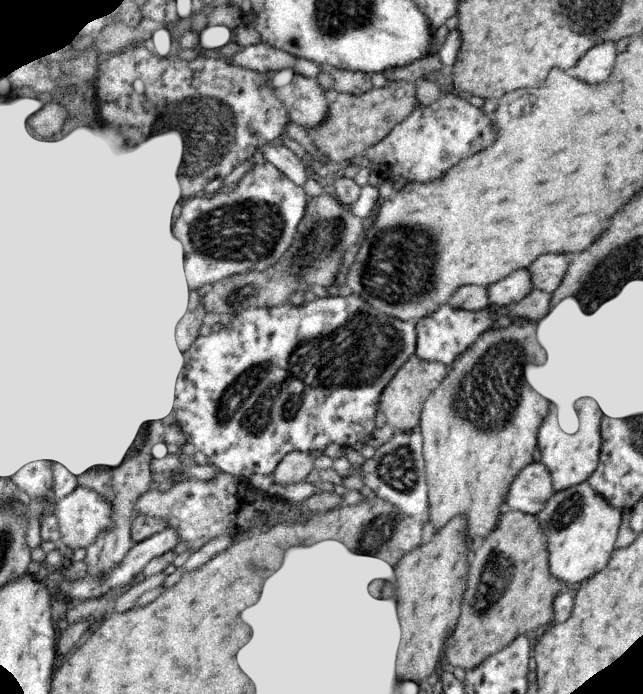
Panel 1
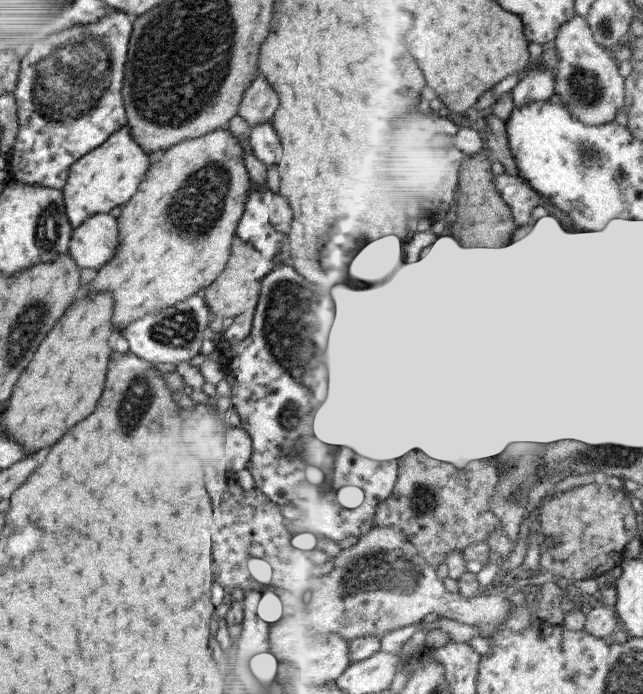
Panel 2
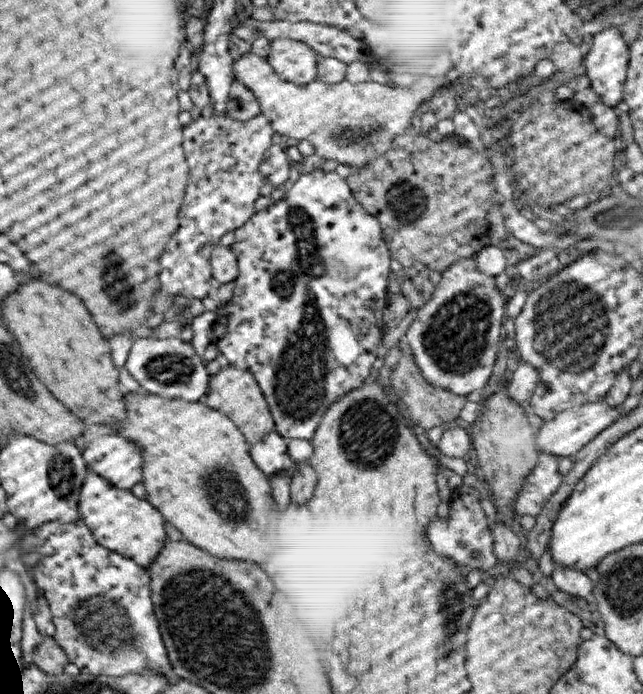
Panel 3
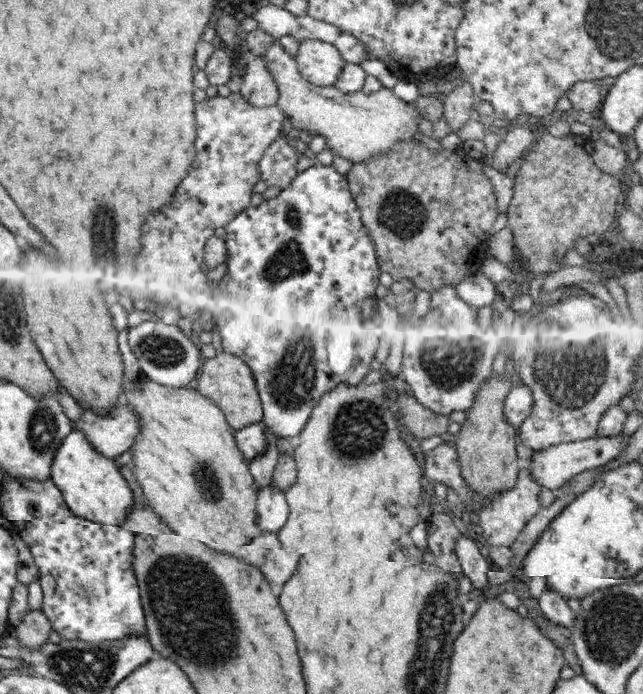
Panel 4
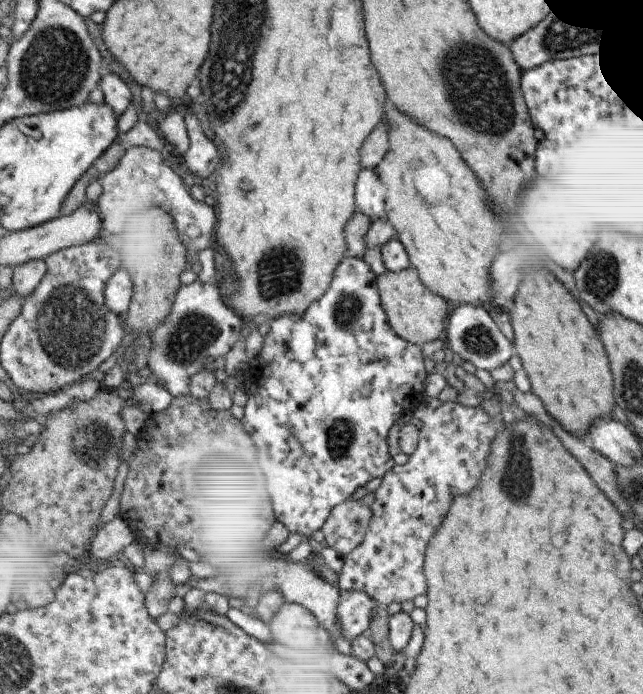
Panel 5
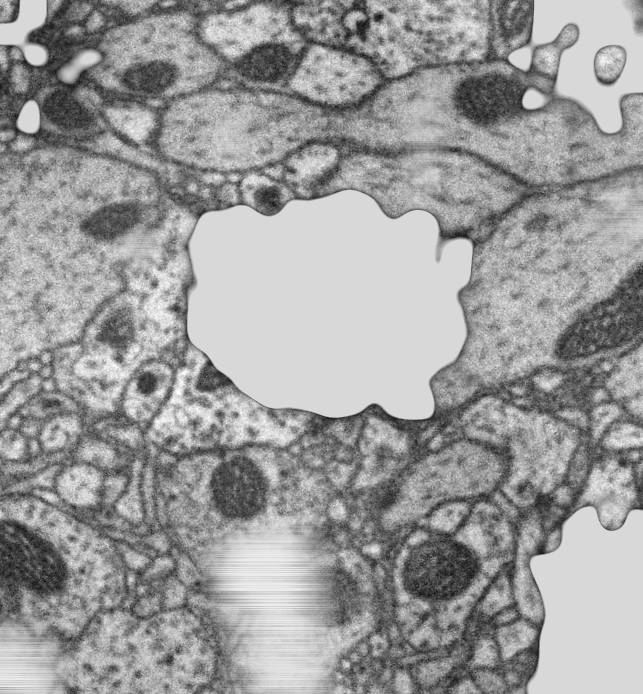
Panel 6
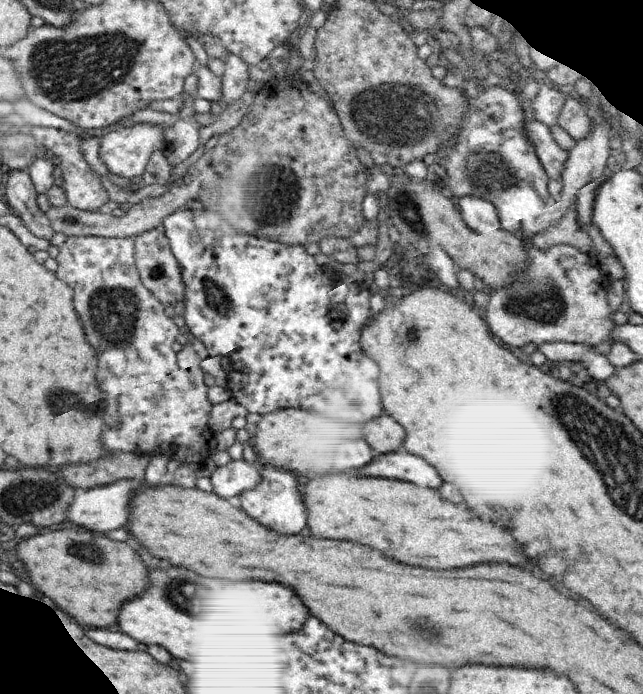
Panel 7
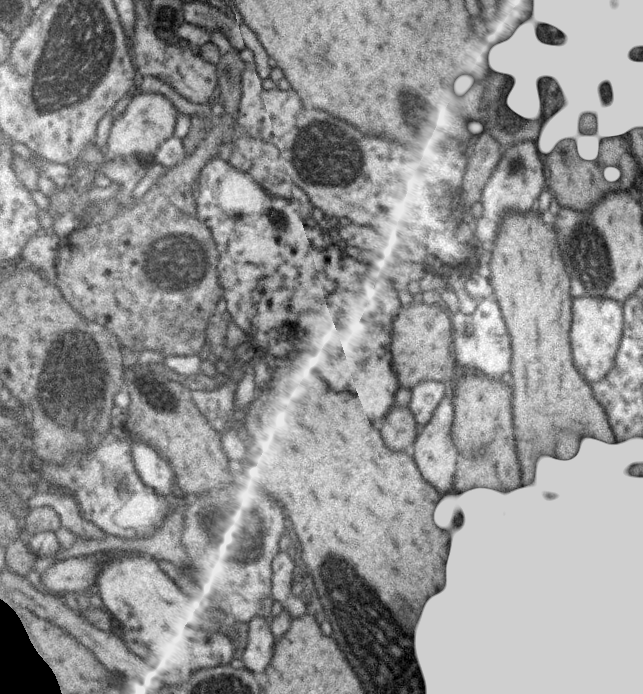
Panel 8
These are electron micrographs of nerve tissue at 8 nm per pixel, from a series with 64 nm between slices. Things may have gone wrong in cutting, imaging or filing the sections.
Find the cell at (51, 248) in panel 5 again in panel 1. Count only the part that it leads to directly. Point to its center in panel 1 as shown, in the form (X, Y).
(306, 104)

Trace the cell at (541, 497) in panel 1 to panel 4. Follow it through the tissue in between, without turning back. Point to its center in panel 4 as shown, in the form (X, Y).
(110, 433)

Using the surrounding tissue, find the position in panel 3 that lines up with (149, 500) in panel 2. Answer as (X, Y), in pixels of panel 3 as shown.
(123, 201)

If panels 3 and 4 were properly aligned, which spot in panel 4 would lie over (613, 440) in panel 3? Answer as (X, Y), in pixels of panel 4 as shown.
(595, 479)

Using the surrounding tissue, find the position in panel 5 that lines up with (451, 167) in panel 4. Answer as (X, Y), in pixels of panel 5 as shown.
(170, 524)

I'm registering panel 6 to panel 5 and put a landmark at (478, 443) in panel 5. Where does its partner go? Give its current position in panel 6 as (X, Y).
(171, 241)

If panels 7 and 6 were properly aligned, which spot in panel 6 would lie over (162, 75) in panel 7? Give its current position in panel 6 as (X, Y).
(101, 572)

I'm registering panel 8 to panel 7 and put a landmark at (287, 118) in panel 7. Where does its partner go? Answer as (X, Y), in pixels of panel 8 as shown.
(94, 265)

